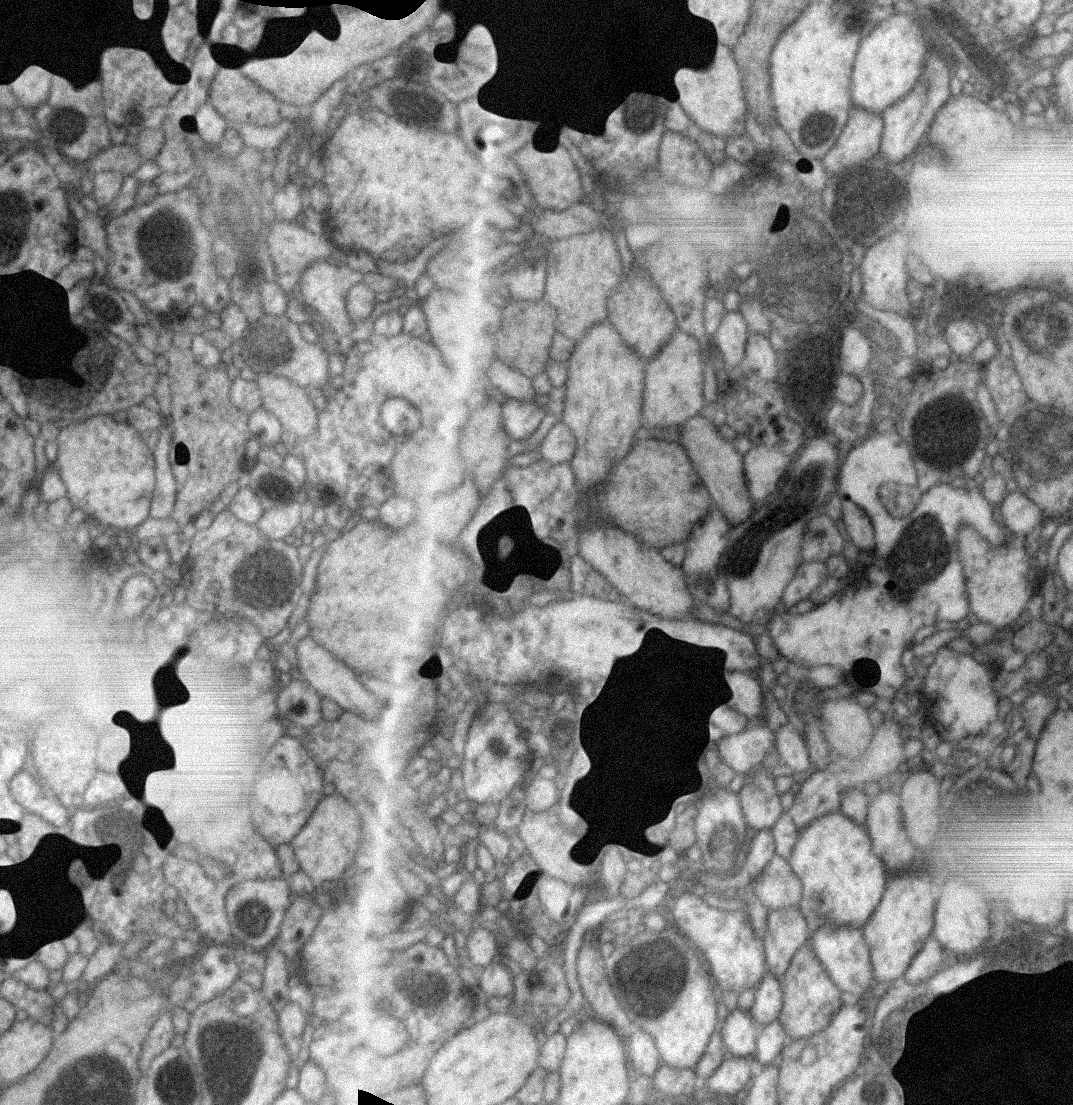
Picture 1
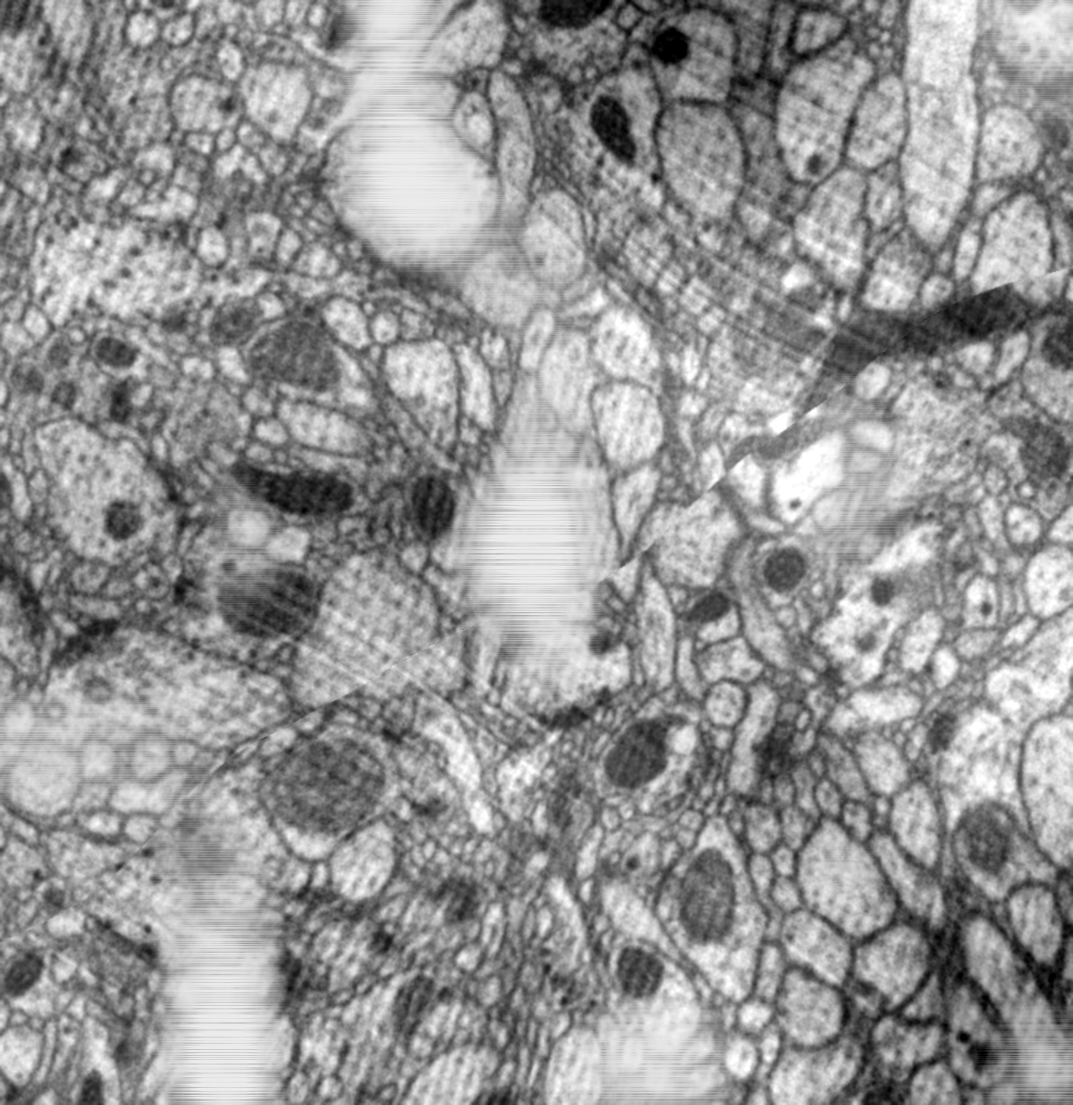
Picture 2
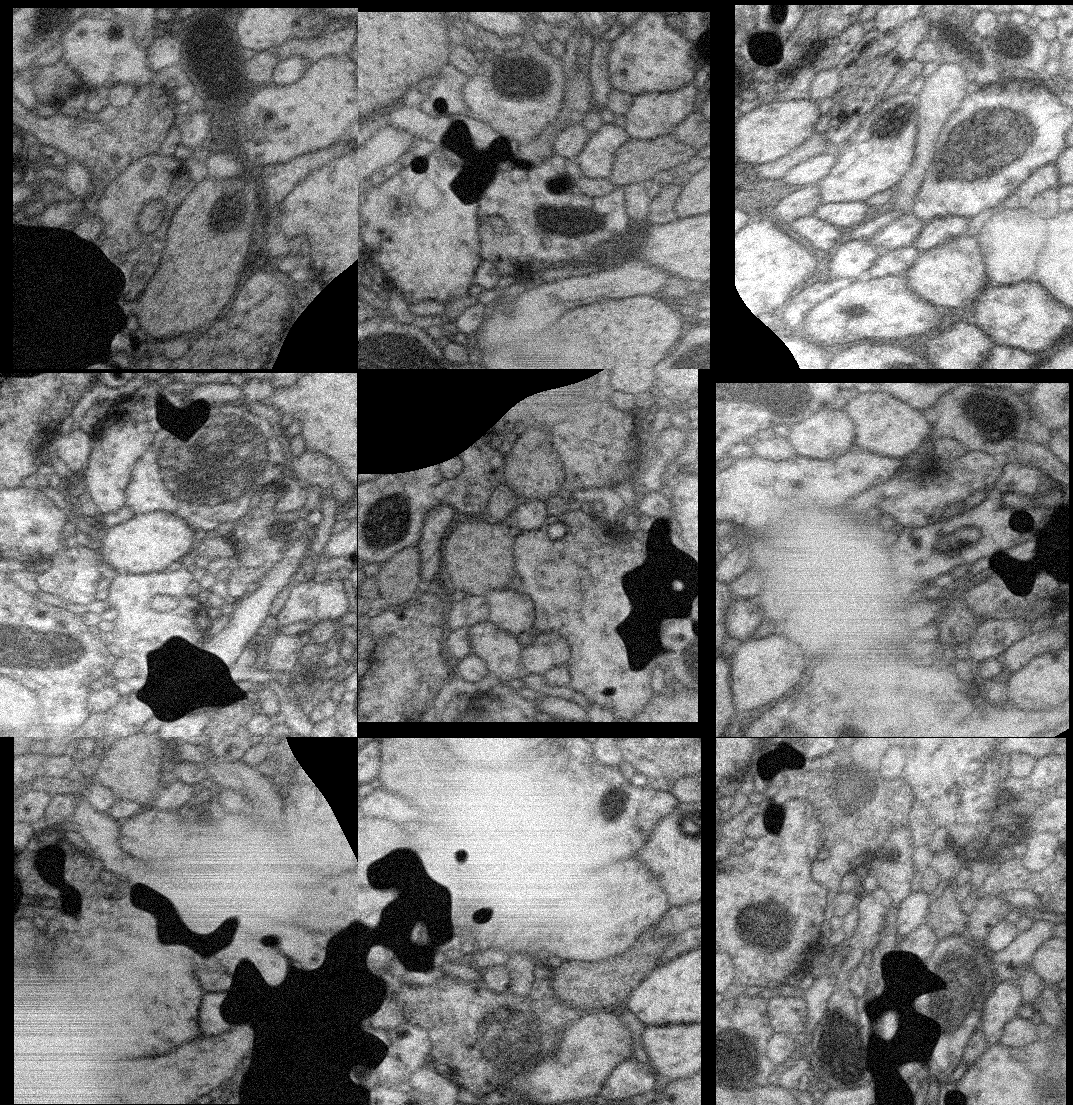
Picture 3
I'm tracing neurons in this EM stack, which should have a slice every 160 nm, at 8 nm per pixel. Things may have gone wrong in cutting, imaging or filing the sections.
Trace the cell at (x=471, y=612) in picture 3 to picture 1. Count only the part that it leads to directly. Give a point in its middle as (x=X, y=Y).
(x=112, y=756)

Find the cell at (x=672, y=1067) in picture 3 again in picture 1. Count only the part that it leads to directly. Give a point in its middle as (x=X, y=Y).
(x=890, y=60)

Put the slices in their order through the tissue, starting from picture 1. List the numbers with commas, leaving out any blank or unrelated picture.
1, 2, 3

